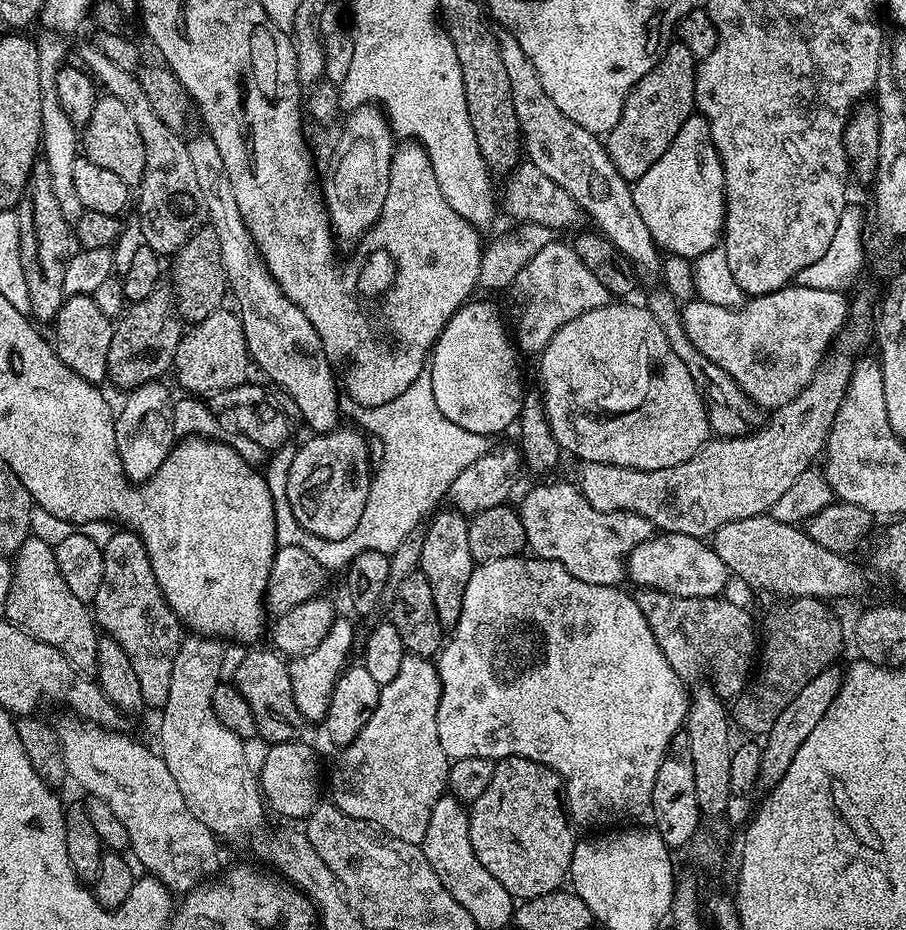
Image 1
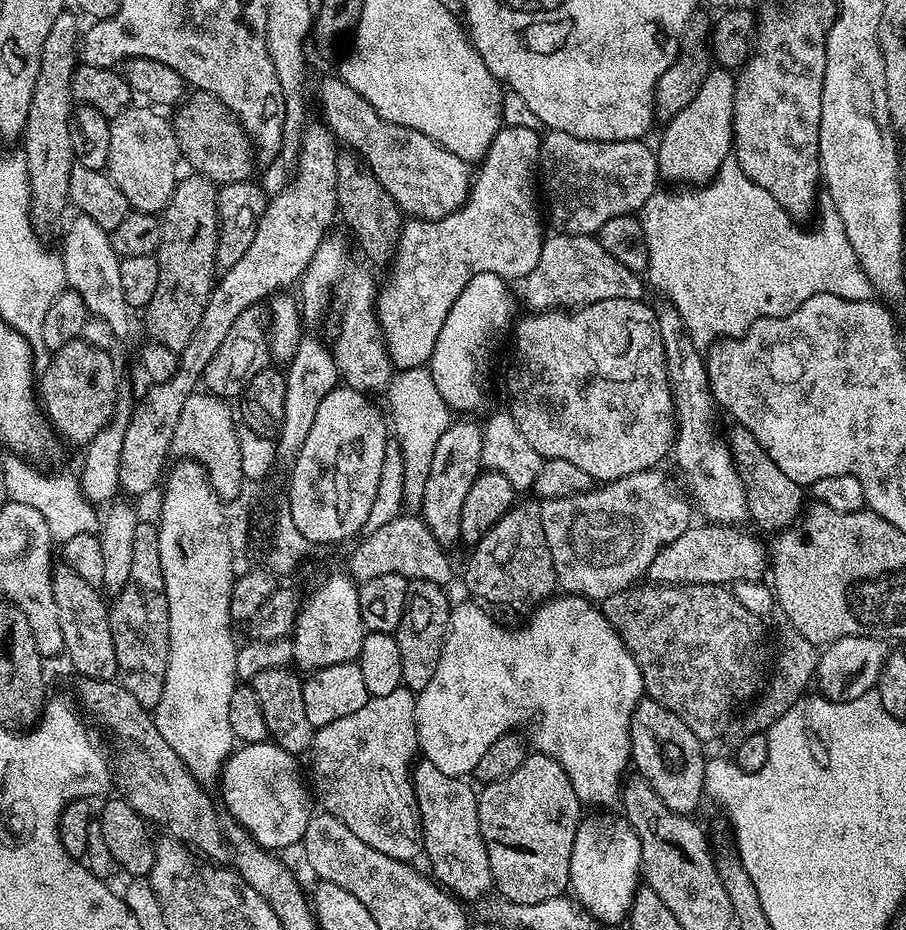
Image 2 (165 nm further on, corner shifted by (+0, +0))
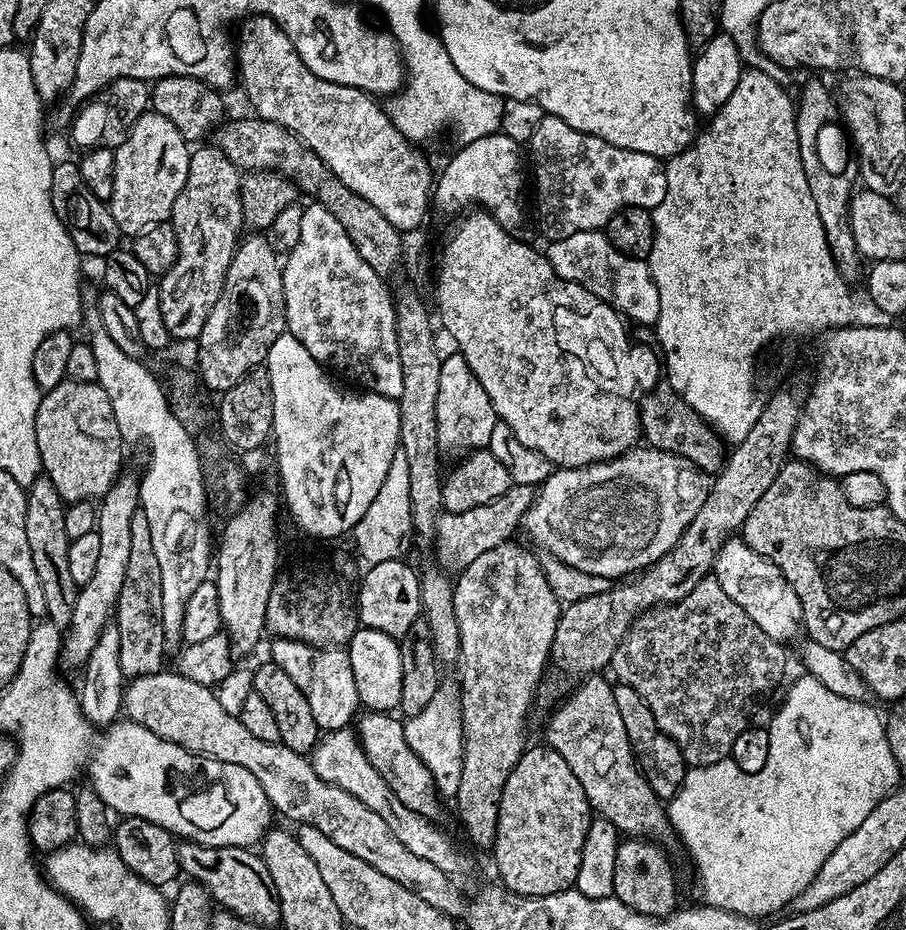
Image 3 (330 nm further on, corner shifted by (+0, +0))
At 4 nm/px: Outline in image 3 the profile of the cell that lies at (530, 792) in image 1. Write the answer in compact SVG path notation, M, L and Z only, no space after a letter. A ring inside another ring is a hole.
M547 746L525 747L514 770L510 770L510 778L506 778L506 786L502 790L498 806L496 837L490 855L496 859L499 883L509 892L517 892L520 896L527 897L558 894L573 887L578 878L578 866L582 866L582 846L586 830L592 825L593 819L594 813L588 806L582 782L578 782L578 778L574 778L574 770L566 766L566 758L562 758L562 754Z

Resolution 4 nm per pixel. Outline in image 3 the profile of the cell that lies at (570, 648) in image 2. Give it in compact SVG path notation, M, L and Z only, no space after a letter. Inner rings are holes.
M441 683L440 689L430 698L419 714L404 720L406 742L410 742L410 750L418 754L418 758L426 766L432 776L432 783L441 797L455 797L458 782L462 782L462 758L464 757L464 727L462 726L462 710L460 709L461 693L455 683Z

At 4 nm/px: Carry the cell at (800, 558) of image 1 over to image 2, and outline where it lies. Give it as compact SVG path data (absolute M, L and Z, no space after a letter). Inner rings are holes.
M713 524L703 525L705 528L689 526L674 542L662 546L658 554L654 554L654 562L650 562L646 573L653 584L722 584L737 580L765 579L770 568L770 552L756 536L748 532L740 532L739 527Z

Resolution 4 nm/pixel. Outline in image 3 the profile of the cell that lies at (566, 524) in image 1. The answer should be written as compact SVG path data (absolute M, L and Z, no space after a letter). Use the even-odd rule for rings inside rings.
M637 446L606 462L581 468L556 468L539 485L530 510L524 515L522 528L544 547L547 555L558 558L566 566L615 581L650 567L667 554L680 541L686 526L694 522L694 514L702 510L709 487L709 473L694 466L694 462L657 448Z

